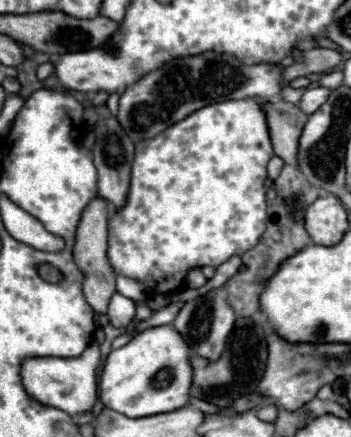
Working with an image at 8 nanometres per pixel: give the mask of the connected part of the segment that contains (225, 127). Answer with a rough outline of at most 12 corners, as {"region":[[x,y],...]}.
{"region":[[258,99],[136,145],[108,261],[148,293],[244,255],[274,157]]}

